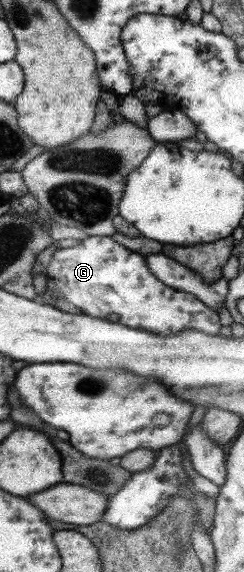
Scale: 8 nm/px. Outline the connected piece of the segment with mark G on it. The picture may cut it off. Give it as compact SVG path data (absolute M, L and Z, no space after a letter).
M88 236L82 239L76 245L67 248L57 248L53 252L51 261L45 268L46 290L43 296L37 297L37 300L45 305L53 306L53 296L59 295L63 301L69 305L77 307L83 314L97 319L107 320L107 315L115 313L118 315L116 322L133 329L145 329L149 333L177 333L181 329L197 329L203 333L209 333L211 336L217 336L219 333L218 312L207 308L201 301L197 300L191 293L185 293L159 283L156 277L153 277L148 267L143 263L145 259L122 245L113 241L113 238L107 236Z

